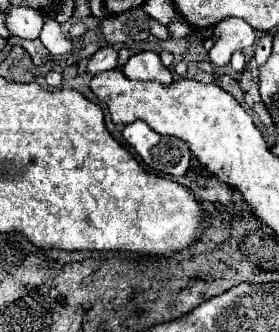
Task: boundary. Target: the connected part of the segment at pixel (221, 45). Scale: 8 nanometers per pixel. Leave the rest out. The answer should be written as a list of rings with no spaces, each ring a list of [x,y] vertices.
[[[239,18],[221,20],[219,24],[215,24],[213,36],[215,36],[217,40],[215,40],[215,46],[209,50],[209,56],[211,56],[211,62],[217,64],[217,66],[227,64],[227,62],[231,60],[231,54],[233,54],[237,48],[249,48],[249,46],[253,46],[253,42],[255,42],[255,32],[253,32],[253,28],[251,28],[245,20],[239,20]]]

